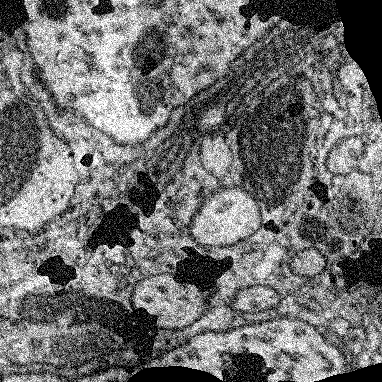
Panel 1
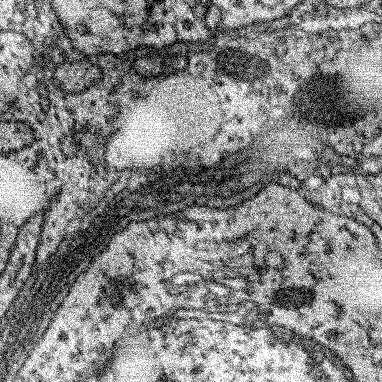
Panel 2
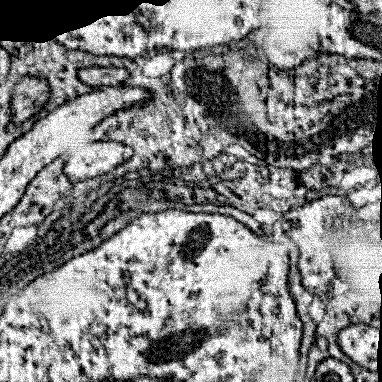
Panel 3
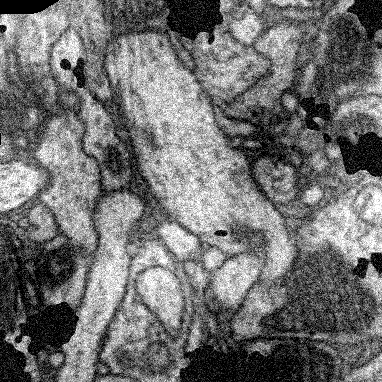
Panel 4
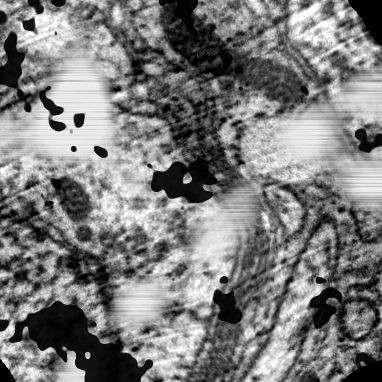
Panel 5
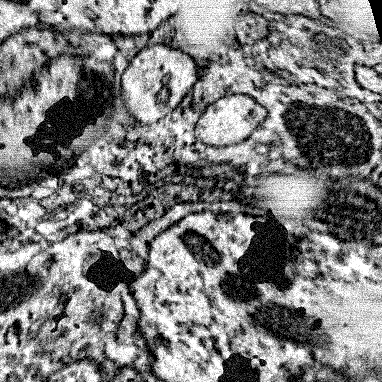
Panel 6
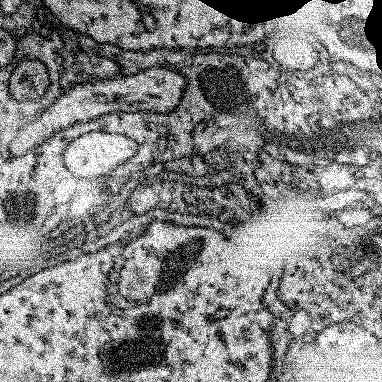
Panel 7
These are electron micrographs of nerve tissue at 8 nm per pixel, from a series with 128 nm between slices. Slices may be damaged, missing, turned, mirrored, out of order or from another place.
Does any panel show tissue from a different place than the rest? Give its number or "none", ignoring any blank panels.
4

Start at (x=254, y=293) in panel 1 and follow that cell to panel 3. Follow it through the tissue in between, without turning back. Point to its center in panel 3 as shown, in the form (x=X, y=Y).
(x=98, y=78)

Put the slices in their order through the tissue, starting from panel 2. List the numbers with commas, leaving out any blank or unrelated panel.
2, 5, 3, 7, 6, 1

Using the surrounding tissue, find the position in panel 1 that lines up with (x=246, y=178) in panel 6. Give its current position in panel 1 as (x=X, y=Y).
(x=206, y=154)

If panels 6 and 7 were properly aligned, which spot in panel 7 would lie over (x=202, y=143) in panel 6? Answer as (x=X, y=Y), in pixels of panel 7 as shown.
(x=133, y=168)

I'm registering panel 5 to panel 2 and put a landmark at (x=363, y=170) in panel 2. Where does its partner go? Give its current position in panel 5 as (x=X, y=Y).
(x=121, y=33)

